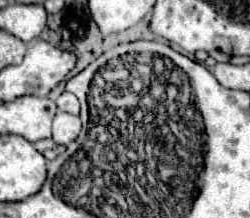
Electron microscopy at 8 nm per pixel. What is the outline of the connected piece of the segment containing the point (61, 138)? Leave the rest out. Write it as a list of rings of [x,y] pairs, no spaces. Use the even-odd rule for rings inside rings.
[[[59,112],[53,120],[53,140],[57,144],[69,144],[73,142],[81,132],[81,120],[79,116]]]

